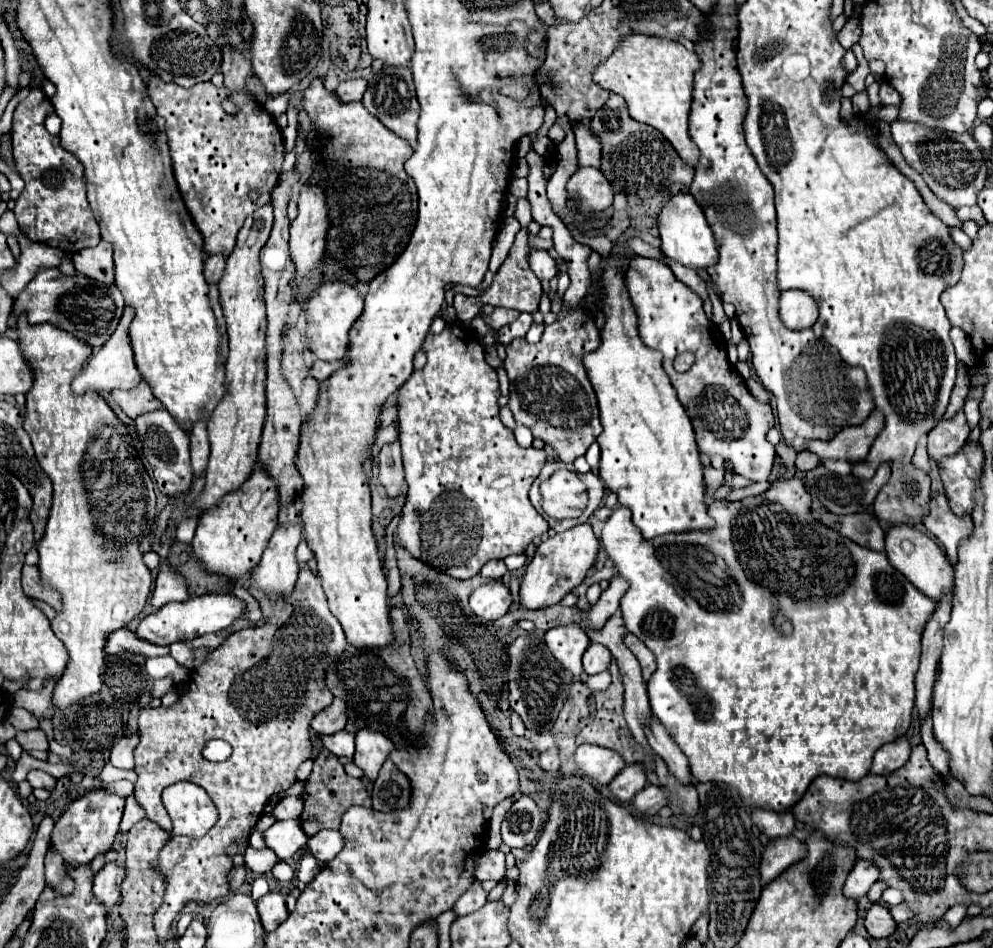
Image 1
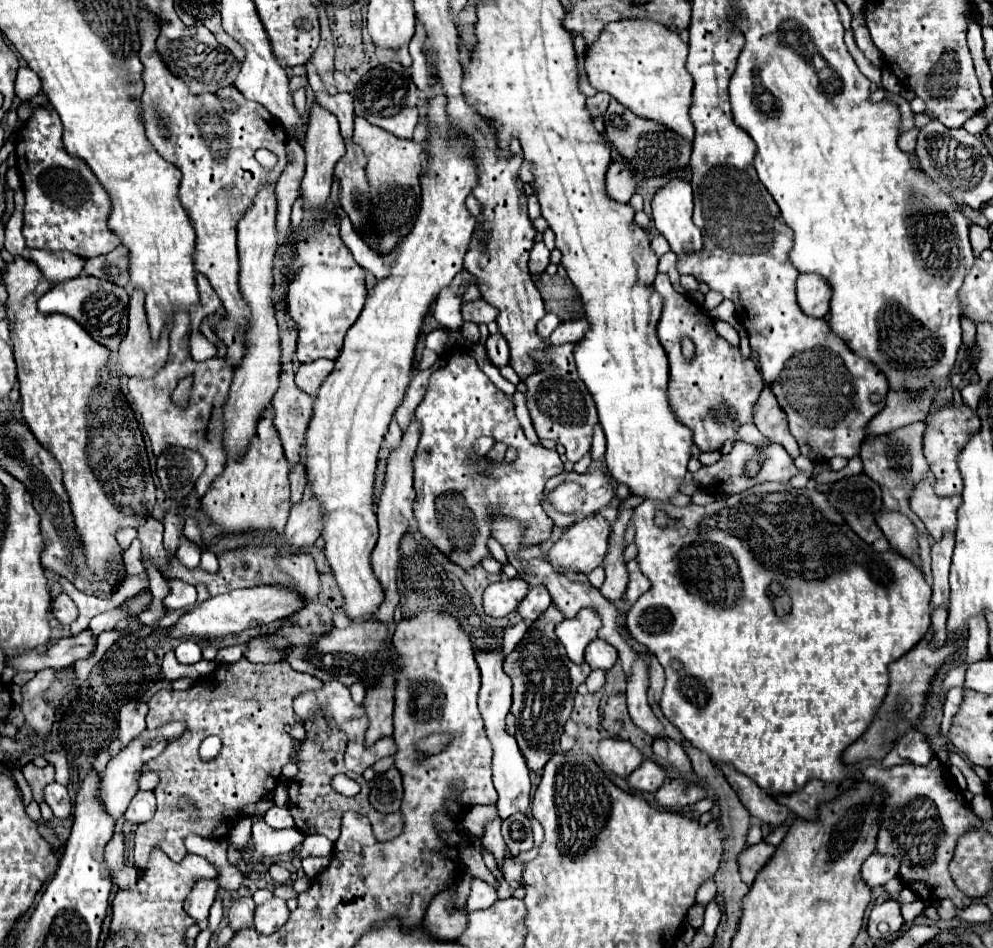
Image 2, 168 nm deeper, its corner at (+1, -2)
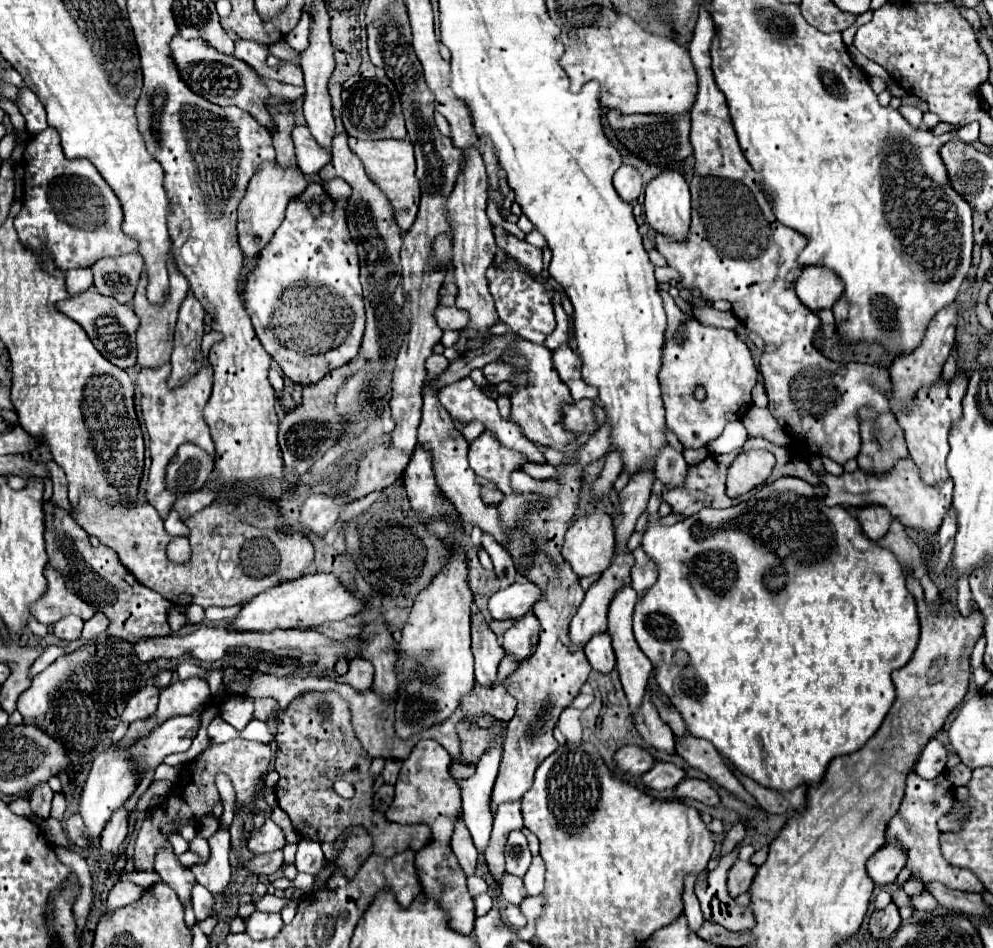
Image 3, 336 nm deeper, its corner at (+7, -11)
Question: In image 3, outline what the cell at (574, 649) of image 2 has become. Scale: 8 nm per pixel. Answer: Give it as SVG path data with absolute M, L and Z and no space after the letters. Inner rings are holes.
M627 552L627 556L623 556L623 560L619 560L619 564L615 564L615 568L607 568L601 574L599 582L587 590L585 600L579 606L579 610L573 616L571 626L569 626L569 646L567 648L571 652L575 652L577 648L583 648L593 636L603 634L607 630L607 622L605 622L607 620L607 600L611 600L611 592L615 592L615 580L627 580L627 584L629 584L629 576L627 576L629 570L631 570L631 552Z

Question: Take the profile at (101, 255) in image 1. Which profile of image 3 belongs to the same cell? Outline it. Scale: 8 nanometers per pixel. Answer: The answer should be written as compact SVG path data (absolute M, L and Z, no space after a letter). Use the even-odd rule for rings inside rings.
M137 252L115 258L101 258L91 266L91 272L97 292L103 296L113 296L121 304L129 304L143 272L143 260Z

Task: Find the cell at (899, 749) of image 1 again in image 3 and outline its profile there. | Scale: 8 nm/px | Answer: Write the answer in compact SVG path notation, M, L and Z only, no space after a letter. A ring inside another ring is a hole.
M933 738L933 740L929 740L929 742L925 744L925 748L923 748L923 752L919 754L919 758L917 758L913 770L915 770L919 776L931 780L931 778L935 778L935 776L939 776L939 774L943 772L945 762L947 762L947 750L945 750L943 744L939 744L939 742Z

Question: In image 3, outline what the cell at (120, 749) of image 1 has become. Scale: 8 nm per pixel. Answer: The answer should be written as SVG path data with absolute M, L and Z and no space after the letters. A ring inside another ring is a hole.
M149 680L147 686L143 690L139 690L129 702L127 708L121 714L121 720L131 724L133 720L141 720L141 718L149 718L155 710L157 710L157 702L159 702L159 688Z

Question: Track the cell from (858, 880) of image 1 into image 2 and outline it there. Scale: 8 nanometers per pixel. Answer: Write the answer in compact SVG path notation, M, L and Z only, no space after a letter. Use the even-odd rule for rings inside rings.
M871 853L863 863L863 879L869 887L883 887L889 879L895 879L899 863L893 857Z

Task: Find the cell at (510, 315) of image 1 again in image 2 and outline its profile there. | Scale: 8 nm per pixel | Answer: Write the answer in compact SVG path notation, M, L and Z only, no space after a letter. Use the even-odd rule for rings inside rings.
M477 299L477 301L469 301L461 305L461 315L463 321L473 321L473 323L491 323L497 317L497 309L493 305L489 305L485 299Z

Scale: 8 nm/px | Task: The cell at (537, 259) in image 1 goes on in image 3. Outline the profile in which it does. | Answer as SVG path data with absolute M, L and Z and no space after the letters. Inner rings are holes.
M515 236L511 240L507 240L507 244L503 244L507 248L507 254L521 266L525 268L529 274L539 276L539 272L543 270L543 260L541 260L541 250L531 246L525 240L517 240Z

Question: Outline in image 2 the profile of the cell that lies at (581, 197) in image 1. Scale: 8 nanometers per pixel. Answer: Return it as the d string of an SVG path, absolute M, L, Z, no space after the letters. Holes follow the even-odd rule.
M621 161L611 163L609 171L607 171L607 193L609 197L613 197L615 201L627 203L631 199L631 195L635 193L637 181L631 173L631 169L627 165L623 165Z

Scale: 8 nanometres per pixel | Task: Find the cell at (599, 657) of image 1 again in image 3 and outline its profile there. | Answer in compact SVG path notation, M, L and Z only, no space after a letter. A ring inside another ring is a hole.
M607 634L593 636L585 646L585 656L593 670L609 674L615 668L615 654L611 648L611 638Z

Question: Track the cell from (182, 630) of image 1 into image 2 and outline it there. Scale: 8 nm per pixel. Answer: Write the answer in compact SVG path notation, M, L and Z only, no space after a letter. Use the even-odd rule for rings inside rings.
M257 585L249 589L235 589L231 593L223 593L207 599L191 609L191 613L183 615L175 627L171 627L171 637L197 637L197 639L221 639L227 635L239 635L247 629L255 629L273 621L287 619L297 613L299 607L305 605L305 599L289 589L277 585Z

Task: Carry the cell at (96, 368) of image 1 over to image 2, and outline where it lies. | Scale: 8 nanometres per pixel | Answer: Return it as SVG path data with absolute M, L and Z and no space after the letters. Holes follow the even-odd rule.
M133 289L131 301L129 301L129 331L127 331L127 337L123 339L119 351L113 355L109 369L113 373L121 373L127 377L135 377L135 375L153 377L167 363L167 353L169 353L169 331L165 331L165 335L161 335L161 339L157 343L153 343L153 339L149 335L149 323L145 319L145 295L141 295L141 291L137 291L137 289Z

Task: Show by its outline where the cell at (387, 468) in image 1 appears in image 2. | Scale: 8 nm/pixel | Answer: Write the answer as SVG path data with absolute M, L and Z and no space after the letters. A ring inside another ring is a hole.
M393 419L391 421L391 425L389 425L389 429L387 429L387 433L385 433L385 443L387 443L387 447L389 449L393 449L393 447L397 447L399 443L401 443L401 429L399 429L399 425L397 425L397 421Z

